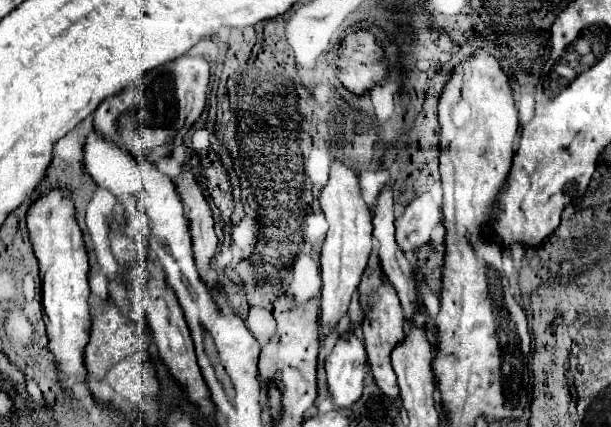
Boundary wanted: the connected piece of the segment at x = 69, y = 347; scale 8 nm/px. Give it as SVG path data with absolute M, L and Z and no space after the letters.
M50 188L40 194L28 208L26 228L40 266L44 322L50 338L50 350L60 368L62 386L72 386L76 380L86 380L84 346L90 330L90 286L88 286L88 254L82 240L82 230L74 216L74 198L68 188Z

